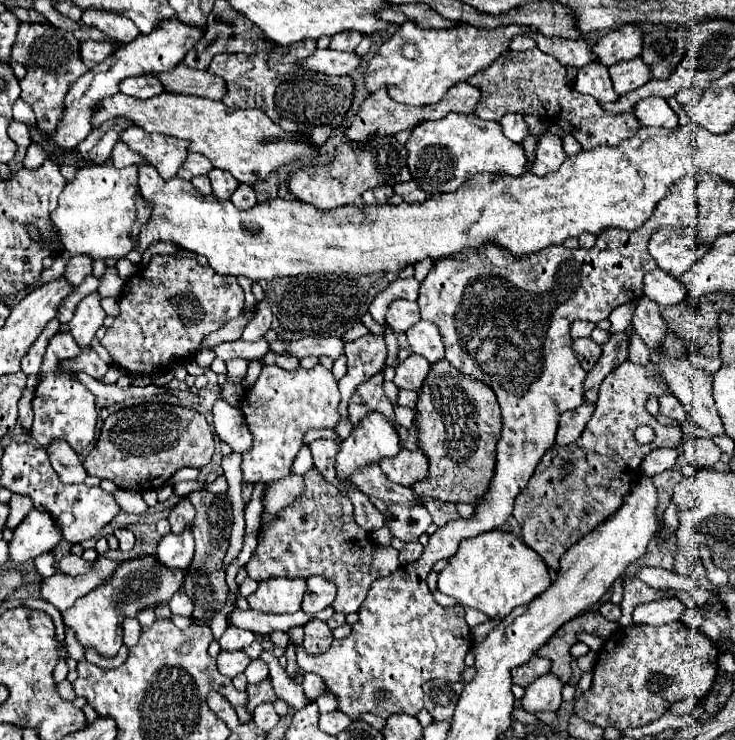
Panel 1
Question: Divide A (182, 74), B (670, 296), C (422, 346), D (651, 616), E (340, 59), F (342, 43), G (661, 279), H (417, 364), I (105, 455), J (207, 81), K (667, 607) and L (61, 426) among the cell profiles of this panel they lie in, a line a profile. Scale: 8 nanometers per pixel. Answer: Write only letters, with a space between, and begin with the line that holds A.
A J
B G
C
D K
E
F
H
I
L

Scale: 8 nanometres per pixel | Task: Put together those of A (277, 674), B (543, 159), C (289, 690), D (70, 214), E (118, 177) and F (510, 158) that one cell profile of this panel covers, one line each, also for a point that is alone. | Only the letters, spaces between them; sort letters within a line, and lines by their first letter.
A C
B
D E
F

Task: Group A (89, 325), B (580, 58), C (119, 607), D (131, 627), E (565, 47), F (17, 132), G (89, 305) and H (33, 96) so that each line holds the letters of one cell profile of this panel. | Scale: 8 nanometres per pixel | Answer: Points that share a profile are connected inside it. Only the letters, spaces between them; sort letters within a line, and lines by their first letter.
A G
B E
C
D
F
H

